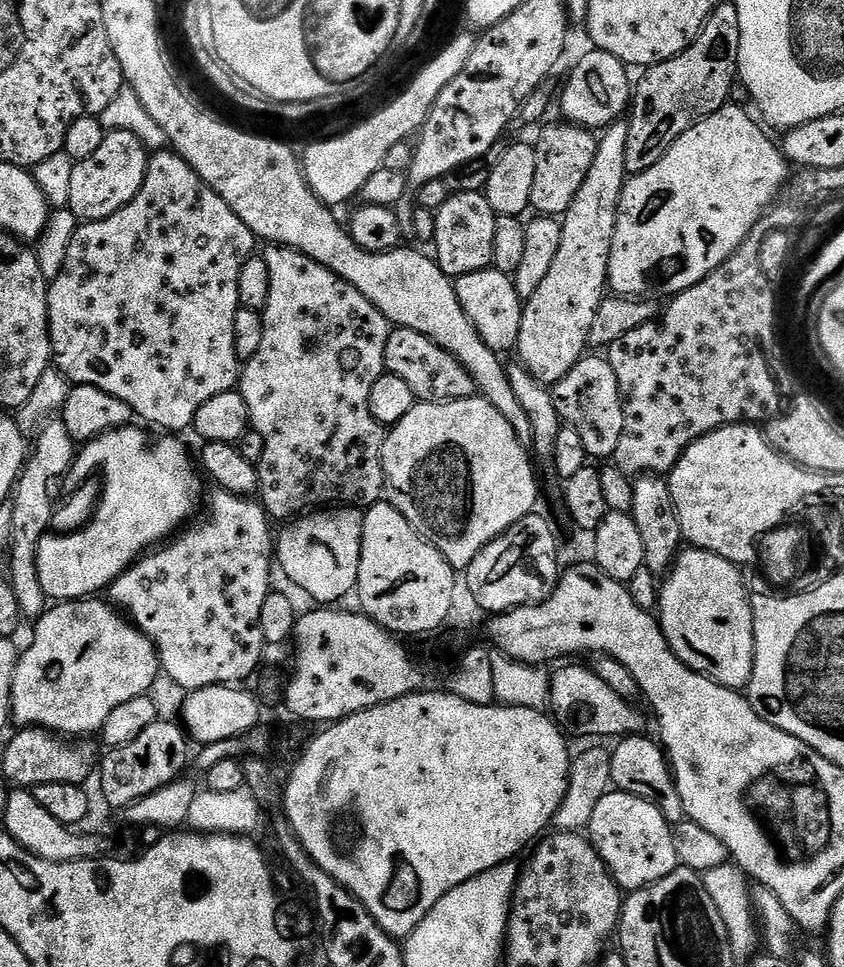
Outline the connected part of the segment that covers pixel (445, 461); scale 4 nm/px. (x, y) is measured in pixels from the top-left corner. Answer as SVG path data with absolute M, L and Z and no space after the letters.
M473 394L467 396L465 400L417 402L398 423L391 425L389 432L392 433L389 436L387 433L383 437L380 450L380 470L384 474L383 495L386 497L387 503L392 504L394 510L398 510L398 514L402 514L402 518L406 518L406 522L410 522L410 526L414 526L414 530L425 542L433 544L441 552L453 570L467 569L469 562L489 542L498 538L510 526L517 524L523 516L529 515L535 509L532 507L536 504L536 480L532 474L528 458L524 454L525 445L516 436L516 431L506 422L506 418L501 416L498 410L494 410L494 406L490 406L490 402L485 400L483 396Z

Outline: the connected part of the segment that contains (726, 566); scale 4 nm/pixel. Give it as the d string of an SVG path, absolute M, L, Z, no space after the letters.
M688 546L672 561L658 588L658 619L670 650L687 668L733 690L747 685L754 660L750 593L740 572L726 558Z

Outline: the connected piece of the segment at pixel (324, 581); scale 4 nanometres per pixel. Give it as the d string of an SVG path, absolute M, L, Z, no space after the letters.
M328 506L323 510L312 510L307 514L300 514L295 517L291 522L285 523L284 528L281 532L278 532L278 535L274 540L274 560L278 565L280 563L280 568L284 571L284 576L292 584L297 584L310 599L316 600L317 605L320 606L332 606L337 602L335 600L340 600L343 598L347 592L351 593L356 586L356 579L358 578L358 562L360 561L360 546L361 546L361 532L362 526L364 525L364 512L361 511L359 507L356 506Z

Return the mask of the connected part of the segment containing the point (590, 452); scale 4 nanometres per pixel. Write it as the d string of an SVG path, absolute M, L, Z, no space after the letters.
M585 355L556 384L551 385L554 410L567 427L582 438L582 446L589 457L615 457L618 438L622 432L622 408L620 387L614 378L614 370L603 355Z

